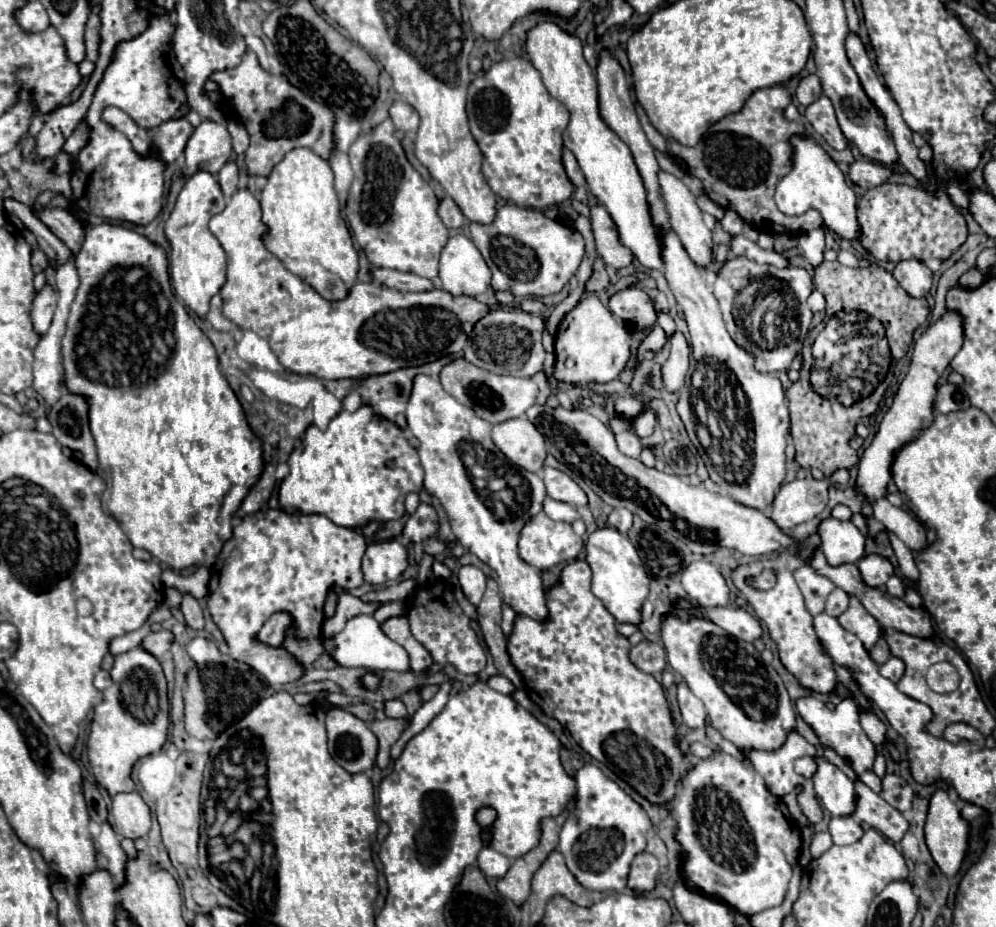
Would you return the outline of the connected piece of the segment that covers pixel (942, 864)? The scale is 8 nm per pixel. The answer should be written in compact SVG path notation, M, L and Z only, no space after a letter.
M936 790L930 798L930 810L924 826L924 836L926 836L926 846L938 864L938 868L946 876L956 876L958 870L962 868L962 862L968 852L968 838L970 838L970 824L960 816L956 804L948 798L944 790Z

